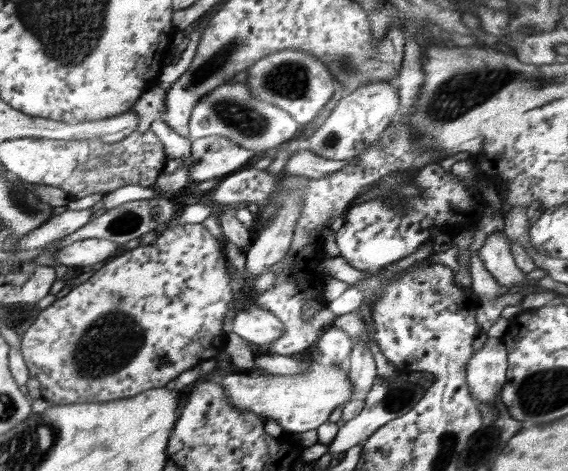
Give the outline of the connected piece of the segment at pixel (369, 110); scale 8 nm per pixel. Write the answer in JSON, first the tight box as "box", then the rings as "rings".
{"box":[303,81,400,161],"rings":[[[374,81],[358,87],[356,91],[344,95],[332,108],[326,120],[306,137],[303,146],[320,157],[343,161],[359,156],[370,148],[378,136],[390,125],[398,113],[400,97],[396,83]]]}

